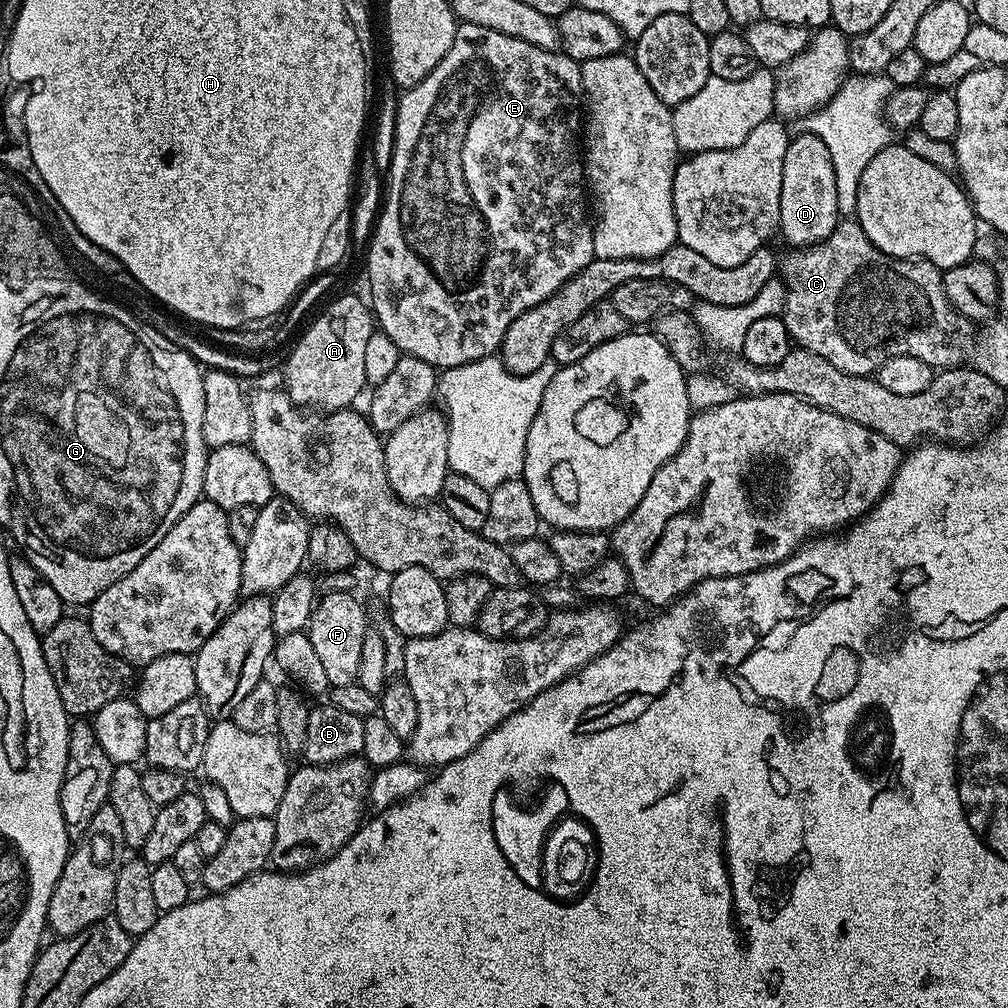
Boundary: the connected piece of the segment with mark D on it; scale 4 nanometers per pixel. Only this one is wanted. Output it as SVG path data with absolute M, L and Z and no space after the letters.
M806 130L801 131L801 136L793 135L782 162L779 235L784 235L793 249L808 248L828 238L841 219L838 186L834 186L834 162L830 162L826 142Z

